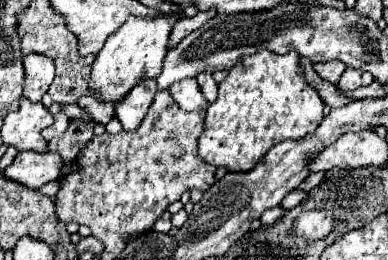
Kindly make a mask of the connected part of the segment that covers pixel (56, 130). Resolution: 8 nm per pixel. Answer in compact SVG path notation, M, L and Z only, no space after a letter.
M57 113L53 119L55 119L55 121L53 121L53 125L51 125L51 127L47 127L47 129L43 131L43 139L45 139L45 141L51 141L53 137L63 135L63 133L65 133L65 129L67 129L67 125L69 125L69 117L67 117L65 113Z

